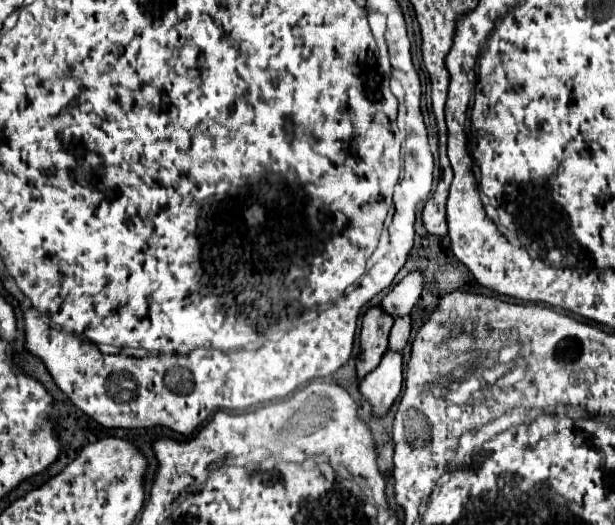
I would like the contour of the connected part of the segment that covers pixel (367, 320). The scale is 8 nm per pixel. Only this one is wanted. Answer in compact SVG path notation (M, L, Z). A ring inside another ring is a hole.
M379 306L377 308L369 308L365 318L363 318L363 326L361 326L361 334L359 334L359 356L357 356L357 380L361 382L371 370L375 370L387 350L387 338L391 332L391 318L387 318Z

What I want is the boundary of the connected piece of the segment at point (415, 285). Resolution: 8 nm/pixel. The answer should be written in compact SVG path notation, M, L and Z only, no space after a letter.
M419 270L407 274L403 282L399 282L381 302L383 312L387 312L393 318L403 318L409 316L417 298L421 296L423 290L423 274Z

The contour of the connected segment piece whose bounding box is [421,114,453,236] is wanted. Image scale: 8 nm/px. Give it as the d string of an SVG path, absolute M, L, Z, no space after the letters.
M437 114L437 128L439 128L441 178L439 178L439 184L437 184L435 192L431 192L431 198L425 202L425 206L421 210L421 220L423 220L423 226L425 226L425 230L429 234L433 234L433 236L447 236L445 202L447 202L451 180L453 180L453 170L451 170L449 158L447 158L447 128L445 128L443 114Z

